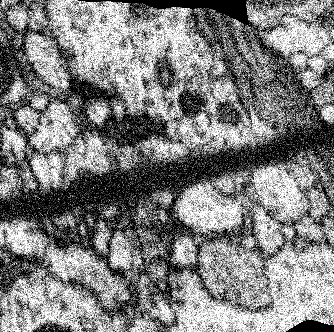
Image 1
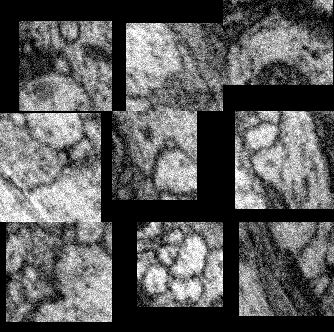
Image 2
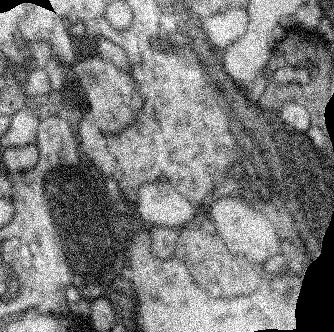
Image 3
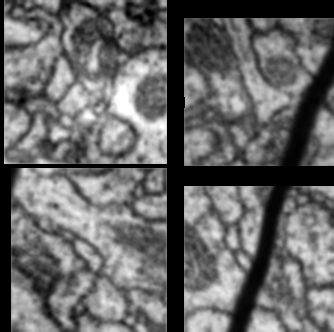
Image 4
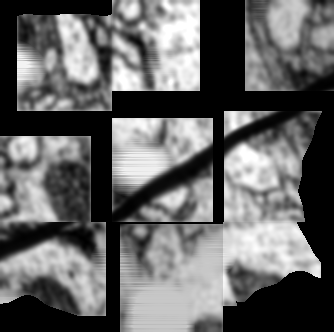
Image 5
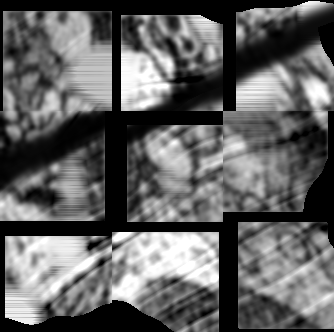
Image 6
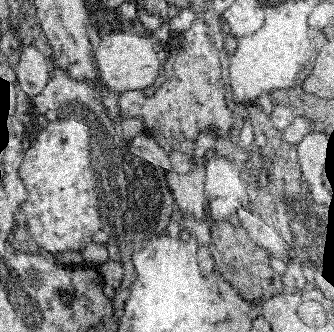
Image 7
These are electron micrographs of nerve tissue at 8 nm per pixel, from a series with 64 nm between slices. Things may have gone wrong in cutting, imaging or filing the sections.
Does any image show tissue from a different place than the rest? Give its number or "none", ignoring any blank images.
4

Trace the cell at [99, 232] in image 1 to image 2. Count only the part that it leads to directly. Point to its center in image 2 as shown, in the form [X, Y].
[324, 4]

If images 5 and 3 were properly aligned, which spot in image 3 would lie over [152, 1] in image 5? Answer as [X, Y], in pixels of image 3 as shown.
[147, 49]

